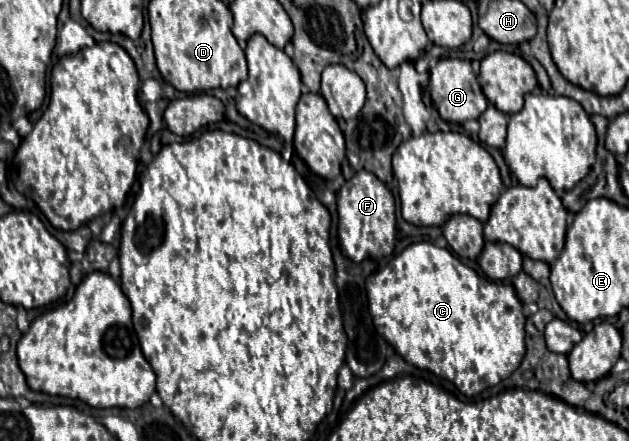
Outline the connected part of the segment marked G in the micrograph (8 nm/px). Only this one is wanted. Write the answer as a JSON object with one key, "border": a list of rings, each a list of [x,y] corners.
{"border":[[[440,60],[432,70],[430,70],[430,96],[432,96],[432,102],[438,110],[438,114],[442,116],[442,120],[446,122],[466,122],[466,120],[472,120],[472,118],[478,118],[486,106],[488,106],[488,100],[476,80],[476,74],[472,72],[472,66],[470,62],[466,60]]]}

